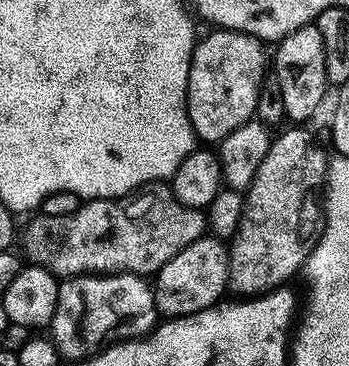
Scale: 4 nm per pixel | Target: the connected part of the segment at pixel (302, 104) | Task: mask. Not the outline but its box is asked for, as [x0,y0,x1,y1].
[273,24,329,124]

